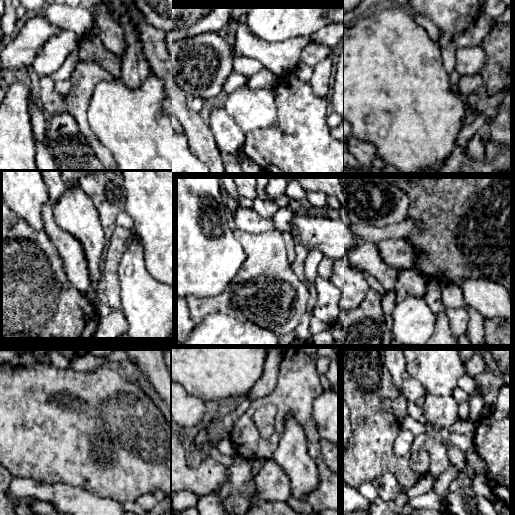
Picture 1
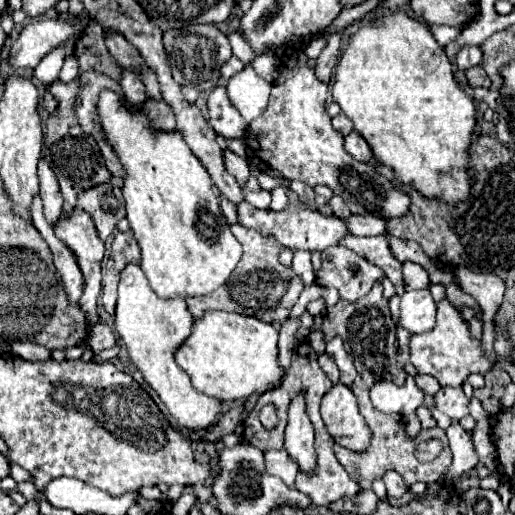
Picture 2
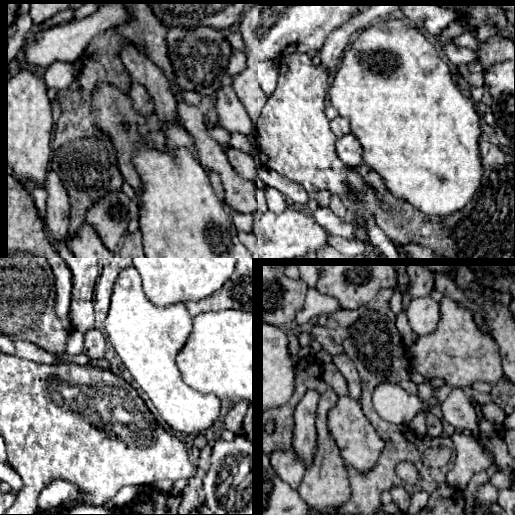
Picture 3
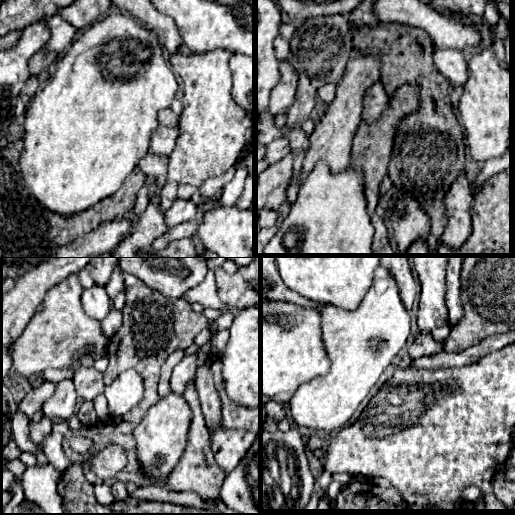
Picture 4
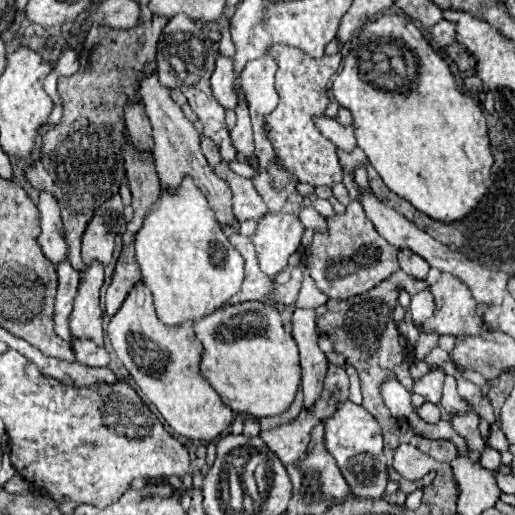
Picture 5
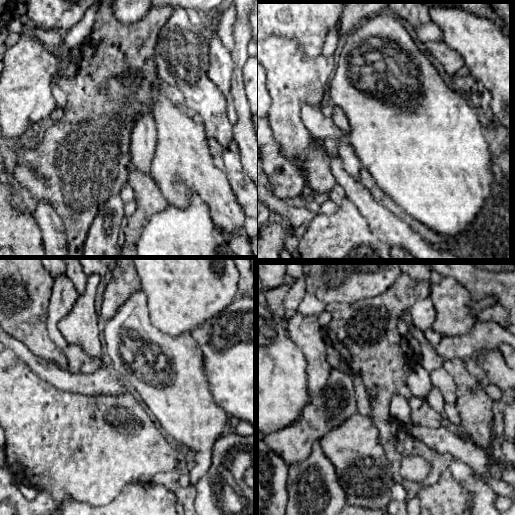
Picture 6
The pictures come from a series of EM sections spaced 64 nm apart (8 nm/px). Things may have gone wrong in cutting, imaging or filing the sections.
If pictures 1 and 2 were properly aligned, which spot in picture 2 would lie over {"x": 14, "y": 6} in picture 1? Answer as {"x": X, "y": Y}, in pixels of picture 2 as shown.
{"x": 14, "y": 9}

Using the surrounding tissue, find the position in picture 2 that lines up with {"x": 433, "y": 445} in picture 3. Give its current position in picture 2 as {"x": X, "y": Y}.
{"x": 428, "y": 437}

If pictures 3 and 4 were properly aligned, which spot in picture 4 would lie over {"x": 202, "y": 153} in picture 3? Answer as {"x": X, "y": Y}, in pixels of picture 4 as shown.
{"x": 313, "y": 144}

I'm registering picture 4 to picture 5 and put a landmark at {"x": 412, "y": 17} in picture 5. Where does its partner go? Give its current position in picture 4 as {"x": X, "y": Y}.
{"x": 96, "y": 16}

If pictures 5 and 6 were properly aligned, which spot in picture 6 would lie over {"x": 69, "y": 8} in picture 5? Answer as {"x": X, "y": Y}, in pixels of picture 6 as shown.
{"x": 68, "y": 5}

